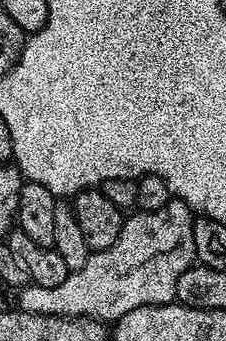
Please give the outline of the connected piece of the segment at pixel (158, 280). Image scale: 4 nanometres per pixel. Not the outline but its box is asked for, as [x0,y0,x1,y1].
[17,198,195,321]

